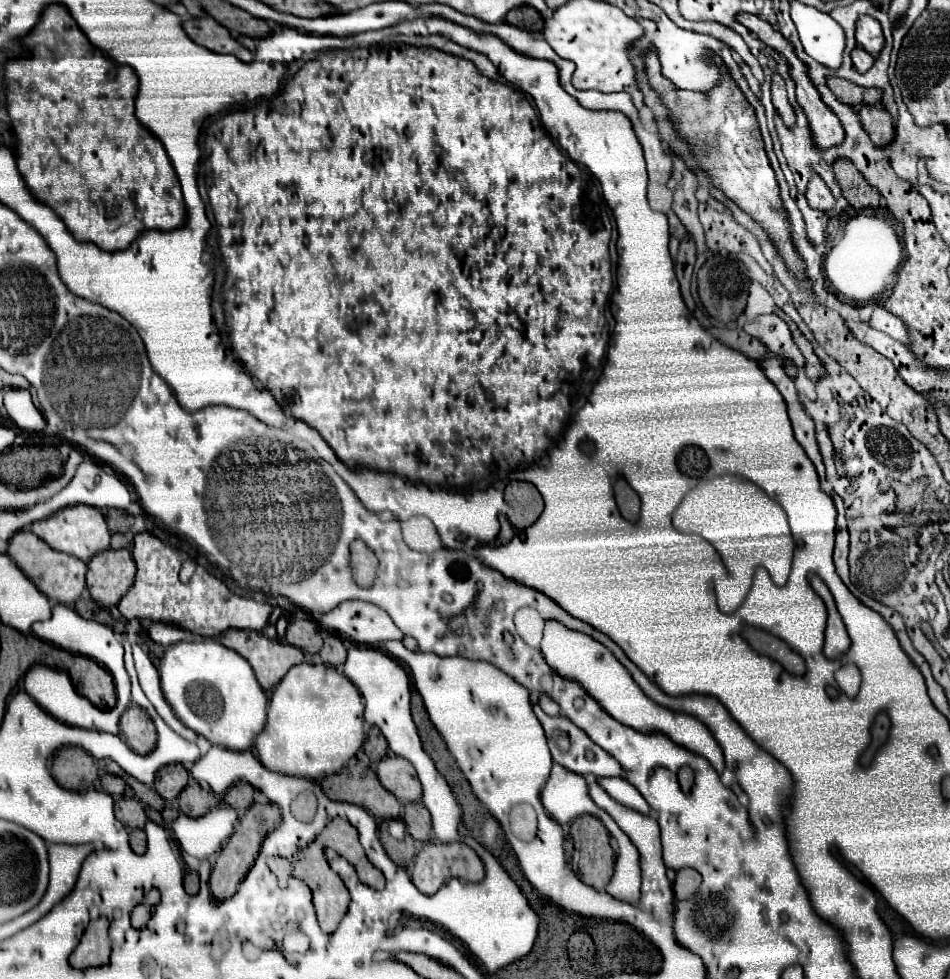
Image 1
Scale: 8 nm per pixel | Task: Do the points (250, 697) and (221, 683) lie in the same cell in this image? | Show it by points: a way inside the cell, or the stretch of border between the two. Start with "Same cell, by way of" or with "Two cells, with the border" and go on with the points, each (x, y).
Same cell, by way of (242, 688)

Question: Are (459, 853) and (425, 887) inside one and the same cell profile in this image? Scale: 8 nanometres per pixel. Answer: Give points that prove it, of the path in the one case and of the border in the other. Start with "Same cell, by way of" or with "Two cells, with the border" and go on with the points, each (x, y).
Same cell, by way of (439, 854), (426, 868)

